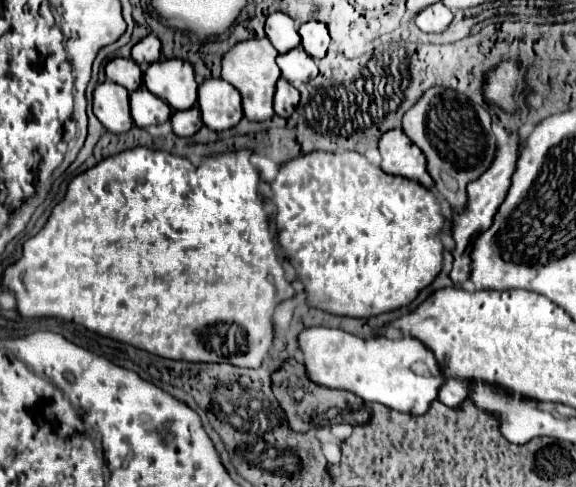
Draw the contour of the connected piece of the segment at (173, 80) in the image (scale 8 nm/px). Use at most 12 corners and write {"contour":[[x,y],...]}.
{"contour":[[179,58],[153,62],[149,92],[173,110],[197,102],[193,66]]}

